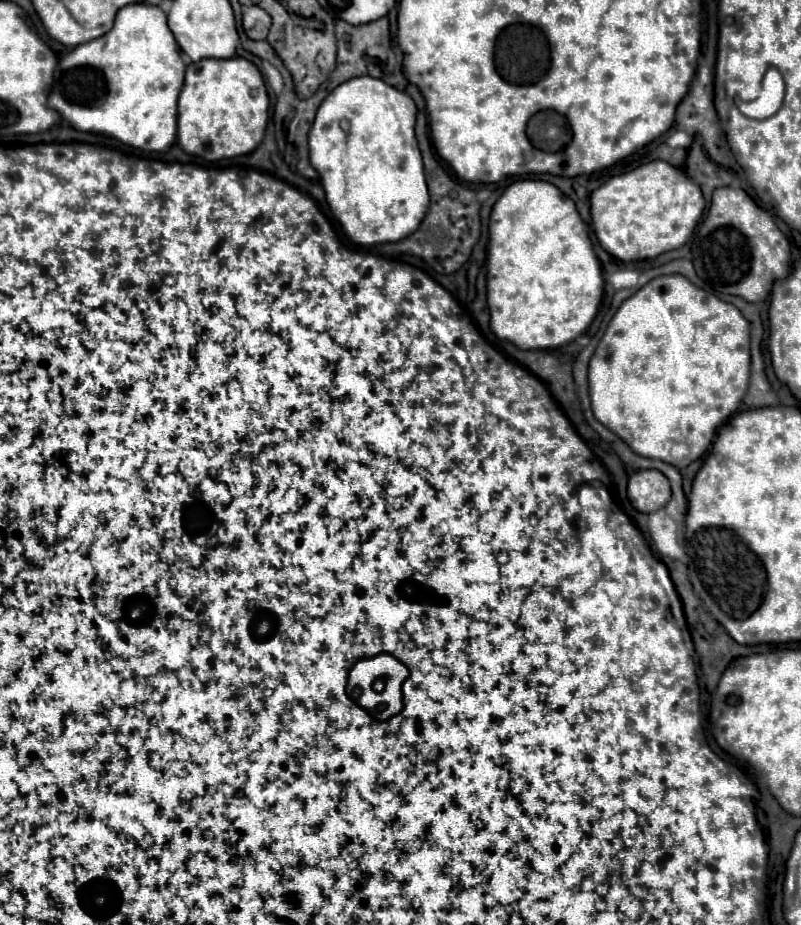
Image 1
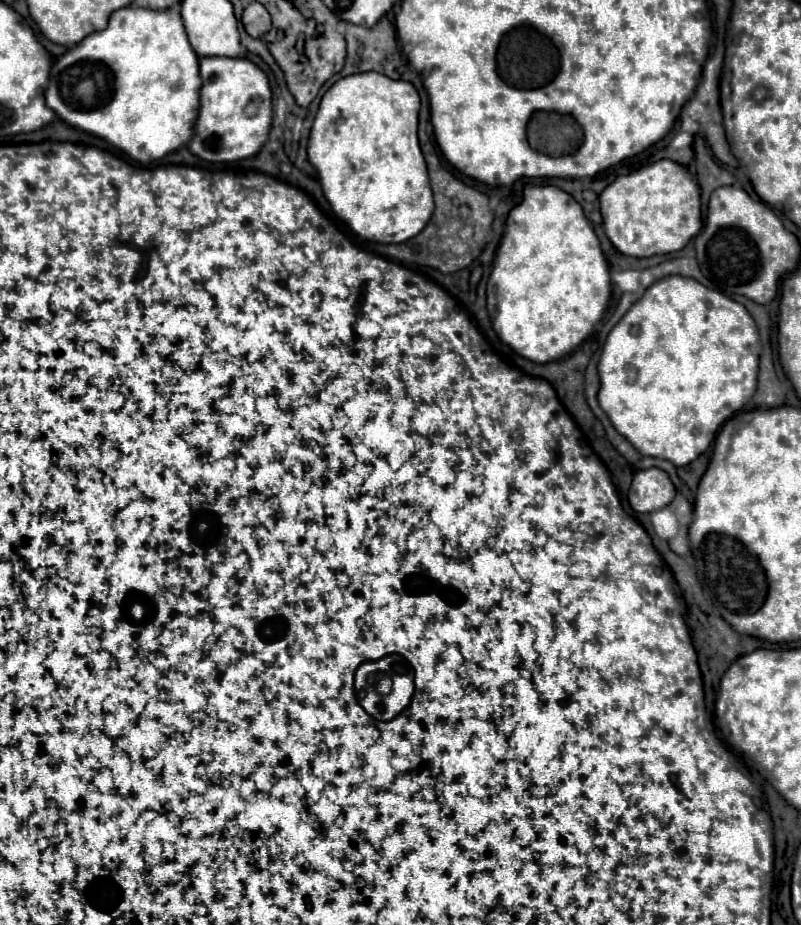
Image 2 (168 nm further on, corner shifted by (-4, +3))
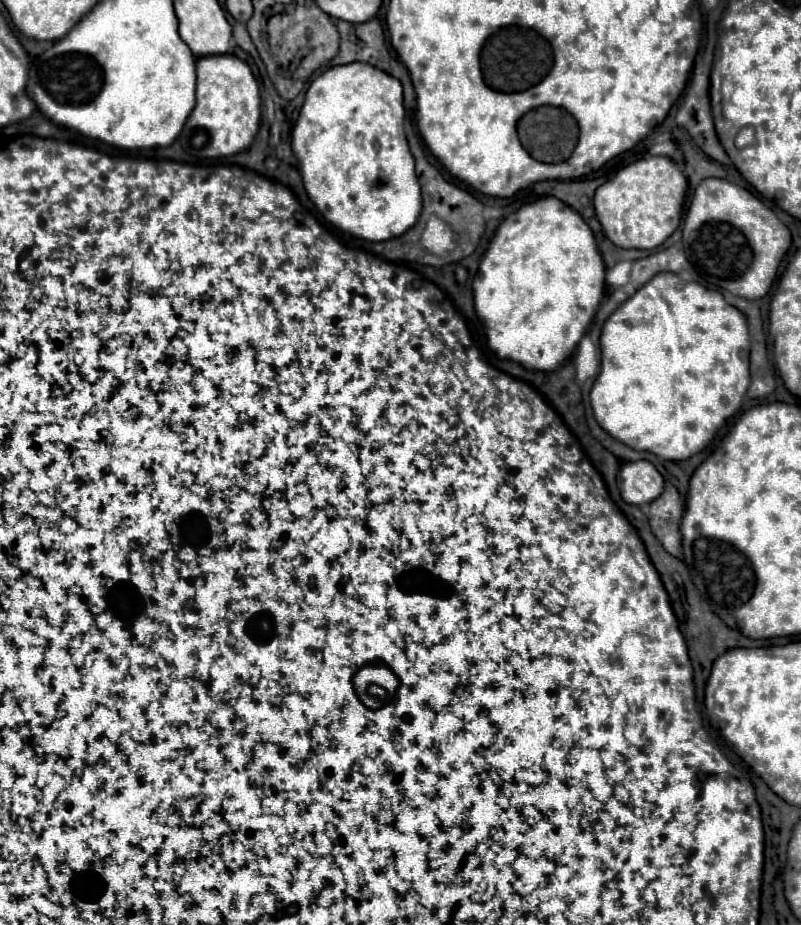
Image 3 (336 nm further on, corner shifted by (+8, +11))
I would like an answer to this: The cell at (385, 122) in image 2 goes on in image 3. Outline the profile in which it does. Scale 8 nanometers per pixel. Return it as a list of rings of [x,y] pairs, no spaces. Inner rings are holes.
[[[364,62],[328,68],[306,92],[292,132],[292,150],[300,162],[304,188],[310,200],[322,216],[340,230],[356,238],[382,242],[404,234],[416,224],[422,210],[422,198],[414,172],[414,158],[404,134],[404,100],[398,78]]]

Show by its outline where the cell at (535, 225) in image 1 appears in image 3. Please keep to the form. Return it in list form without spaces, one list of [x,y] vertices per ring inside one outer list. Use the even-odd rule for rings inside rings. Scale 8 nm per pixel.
[[[554,196],[538,198],[532,204],[524,204],[516,214],[516,220],[504,220],[474,278],[474,304],[476,316],[486,326],[488,346],[498,358],[510,358],[530,370],[554,370],[576,348],[584,336],[588,324],[604,294],[604,260],[596,248],[596,240],[582,216]]]

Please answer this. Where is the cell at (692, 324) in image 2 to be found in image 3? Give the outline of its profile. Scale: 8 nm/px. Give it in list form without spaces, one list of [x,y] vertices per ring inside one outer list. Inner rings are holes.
[[[660,272],[656,274],[650,282],[646,282],[640,290],[636,290],[634,296],[630,296],[618,310],[614,310],[608,320],[602,326],[602,334],[600,334],[600,350],[602,350],[602,362],[600,362],[600,374],[594,380],[592,392],[590,392],[590,400],[592,400],[592,410],[594,416],[598,420],[598,424],[612,434],[616,440],[624,442],[626,446],[634,448],[634,450],[648,450],[652,454],[656,454],[662,460],[686,460],[694,454],[698,454],[700,450],[704,450],[714,434],[724,426],[726,418],[730,418],[742,404],[742,398],[748,390],[750,384],[750,372],[748,372],[748,356],[750,356],[750,336],[748,336],[748,326],[746,326],[746,318],[744,314],[730,306],[724,296],[720,292],[708,290],[706,286],[698,282],[684,282],[674,274],[674,272]]]

